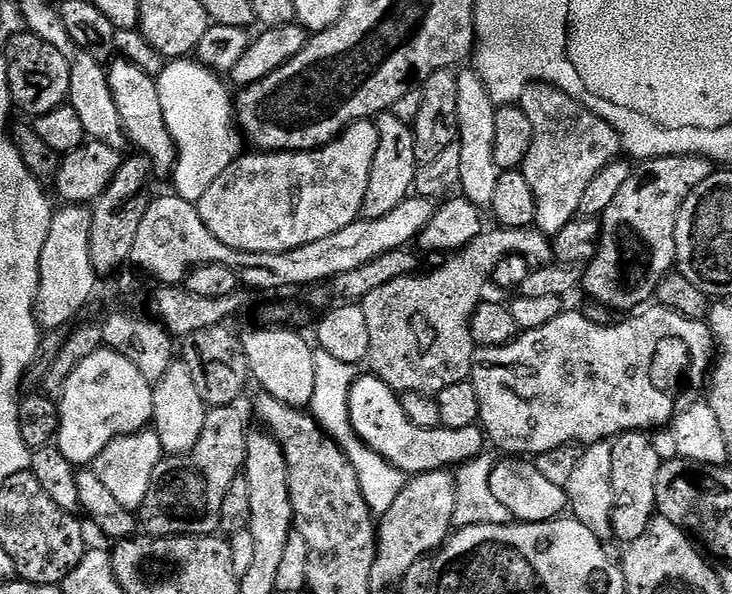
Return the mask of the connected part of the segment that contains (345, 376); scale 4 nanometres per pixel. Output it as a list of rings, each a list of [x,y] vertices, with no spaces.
[[[314,351],[314,398],[310,405],[310,414],[348,455],[348,460],[352,464],[352,469],[356,471],[356,477],[362,486],[362,494],[370,506],[373,517],[379,518],[386,514],[386,510],[390,510],[390,506],[394,504],[394,498],[398,498],[398,494],[406,483],[406,476],[389,465],[377,453],[372,452],[367,444],[356,436],[356,432],[351,426],[348,395],[357,377],[358,372],[353,365],[338,362],[338,358],[330,358],[330,354],[325,352]]]

